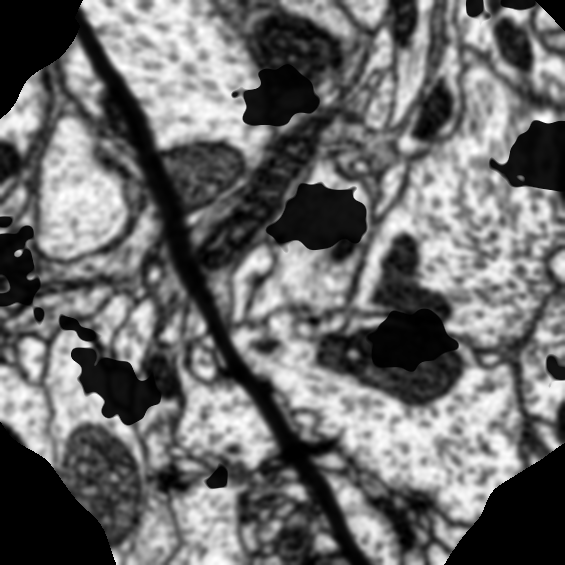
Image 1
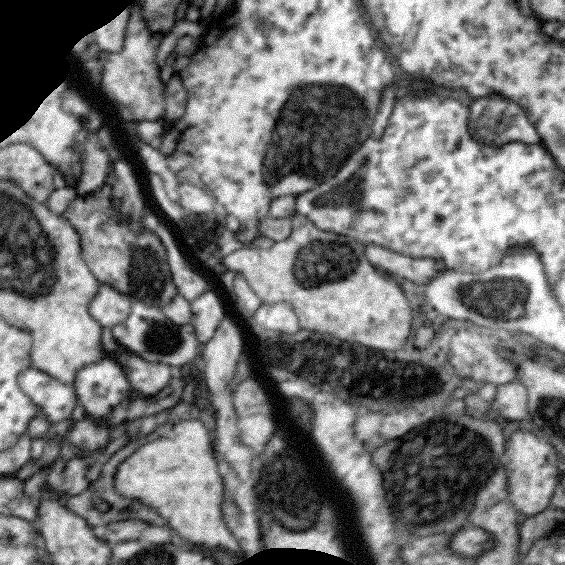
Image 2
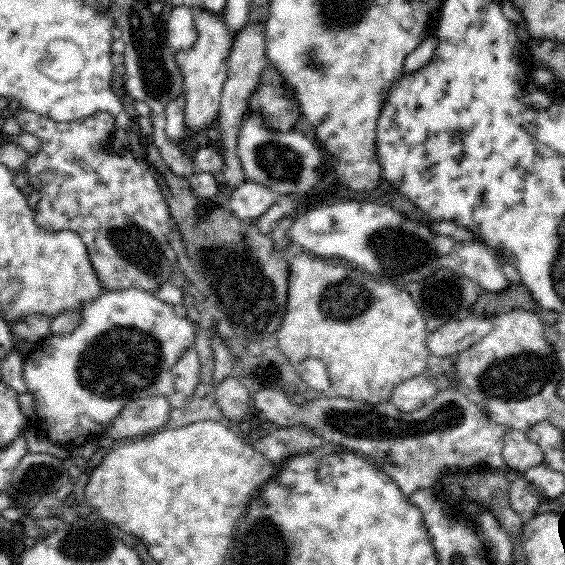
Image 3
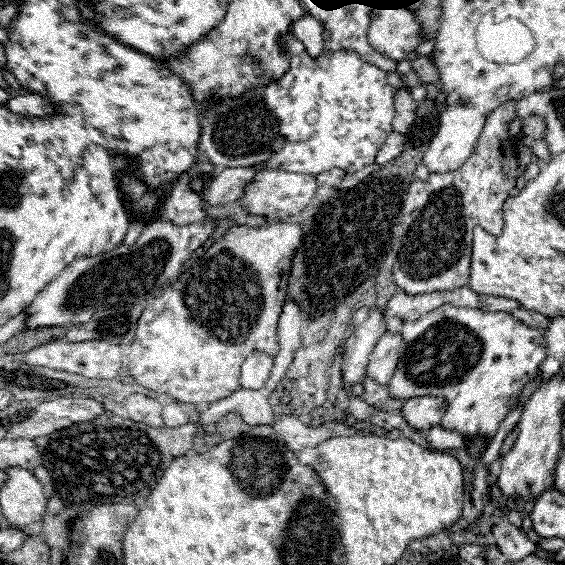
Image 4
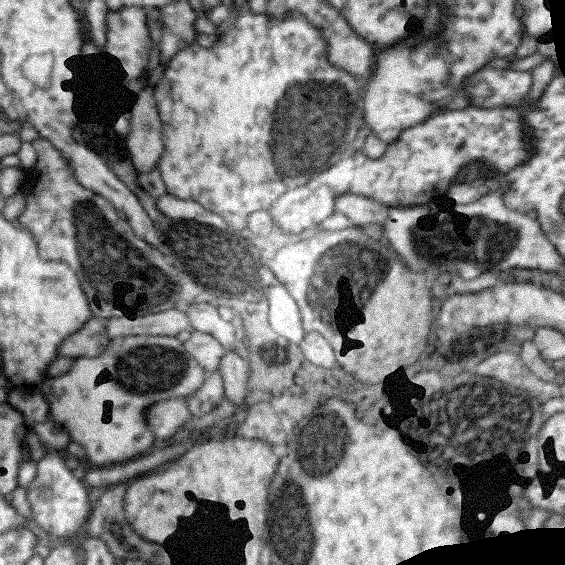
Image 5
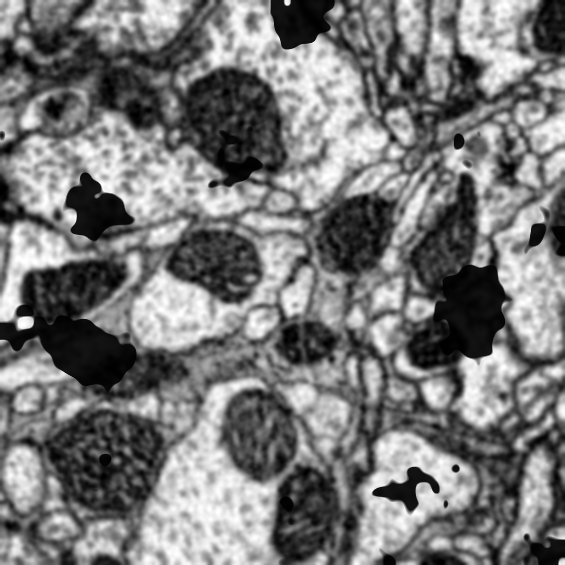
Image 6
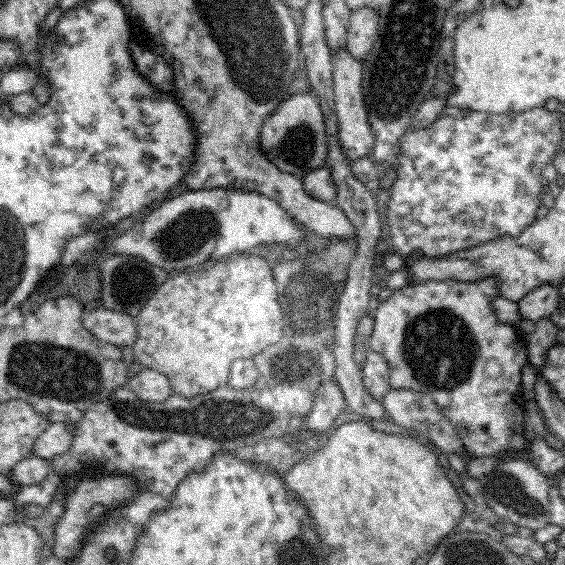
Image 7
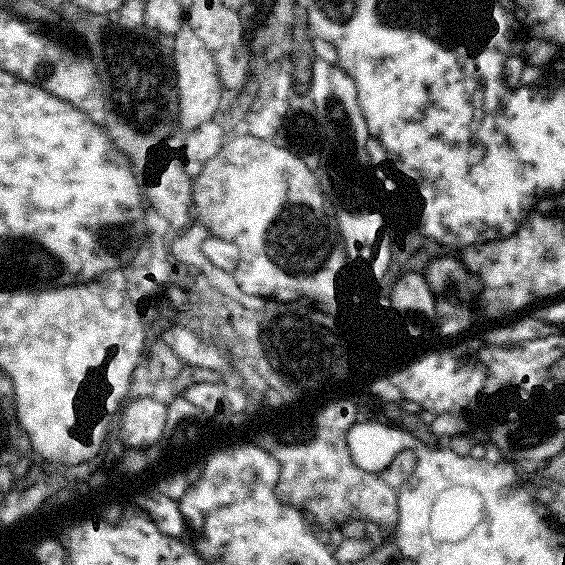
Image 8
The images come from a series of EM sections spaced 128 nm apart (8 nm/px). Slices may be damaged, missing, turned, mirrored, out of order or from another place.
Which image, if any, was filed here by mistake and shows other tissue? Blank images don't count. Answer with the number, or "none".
none

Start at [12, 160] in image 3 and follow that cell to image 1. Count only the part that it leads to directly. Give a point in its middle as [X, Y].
[270, 531]

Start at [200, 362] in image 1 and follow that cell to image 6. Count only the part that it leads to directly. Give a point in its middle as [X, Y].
[409, 224]

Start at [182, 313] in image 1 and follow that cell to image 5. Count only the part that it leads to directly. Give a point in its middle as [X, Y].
[170, 322]

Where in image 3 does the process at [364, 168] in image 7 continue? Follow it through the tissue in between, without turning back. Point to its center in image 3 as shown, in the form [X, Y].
[203, 186]

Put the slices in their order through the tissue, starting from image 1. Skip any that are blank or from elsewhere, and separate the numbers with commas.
1, 2, 6, 5, 4, 8, 3, 7

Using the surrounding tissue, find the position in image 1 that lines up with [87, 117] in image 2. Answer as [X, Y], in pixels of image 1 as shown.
[238, 526]

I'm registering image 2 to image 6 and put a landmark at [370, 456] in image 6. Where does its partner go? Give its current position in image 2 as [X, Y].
[222, 447]

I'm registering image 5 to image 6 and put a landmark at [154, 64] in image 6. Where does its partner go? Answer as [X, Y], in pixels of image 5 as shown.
[388, 61]

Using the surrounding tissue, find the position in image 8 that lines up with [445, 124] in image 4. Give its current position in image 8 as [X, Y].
[389, 446]

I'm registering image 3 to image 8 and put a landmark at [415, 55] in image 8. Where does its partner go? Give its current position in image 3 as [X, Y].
[544, 200]

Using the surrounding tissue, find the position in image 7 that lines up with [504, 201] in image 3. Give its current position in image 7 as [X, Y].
[67, 200]

